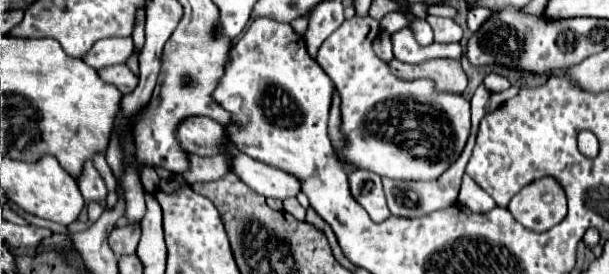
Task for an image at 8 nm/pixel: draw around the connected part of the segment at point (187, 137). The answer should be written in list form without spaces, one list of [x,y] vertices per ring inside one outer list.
[[[209,117],[183,119],[183,123],[177,127],[177,141],[185,147],[187,153],[201,157],[217,155],[221,145],[229,143],[225,127]]]

